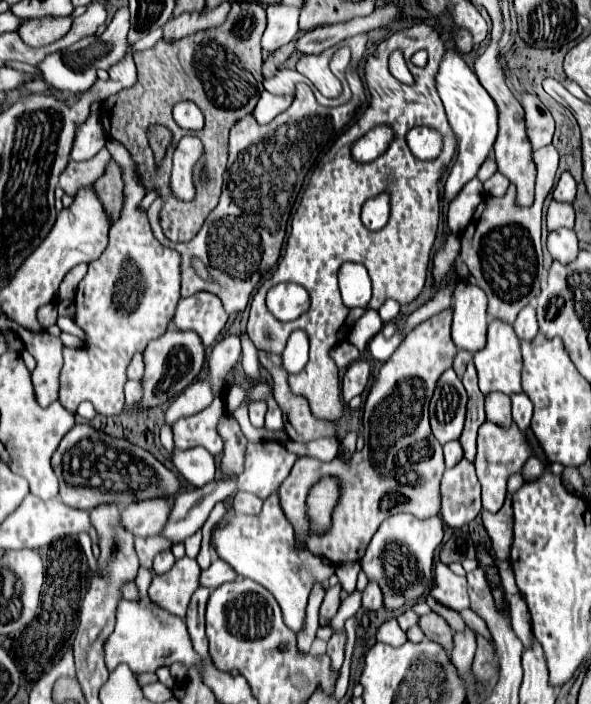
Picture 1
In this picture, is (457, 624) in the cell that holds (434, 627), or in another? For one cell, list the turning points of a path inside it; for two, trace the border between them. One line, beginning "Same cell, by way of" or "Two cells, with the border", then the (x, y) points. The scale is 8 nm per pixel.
Two cells, with the border (430, 612), (435, 612), (437, 613), (437, 615), (440, 615), (442, 617), (442, 620), (445, 620), (447, 622), (447, 625), (449, 625), (453, 632)

